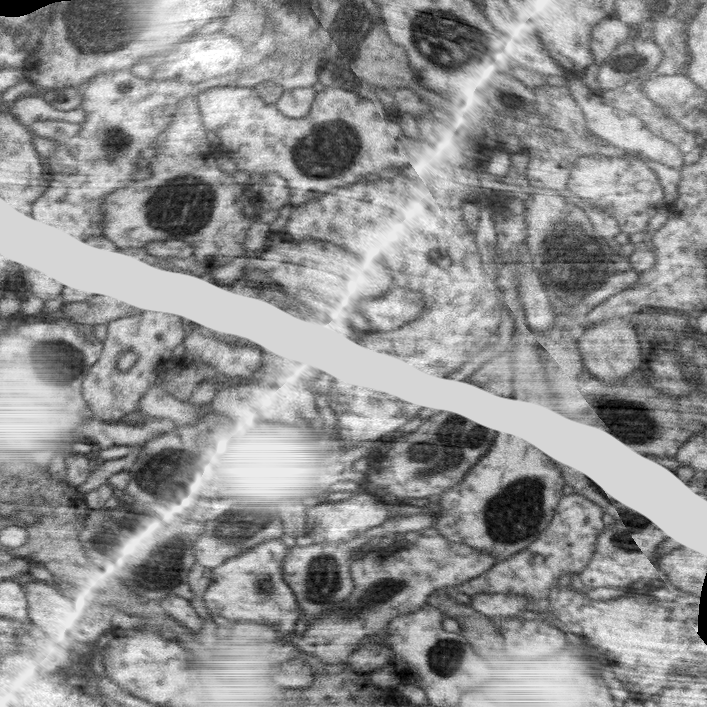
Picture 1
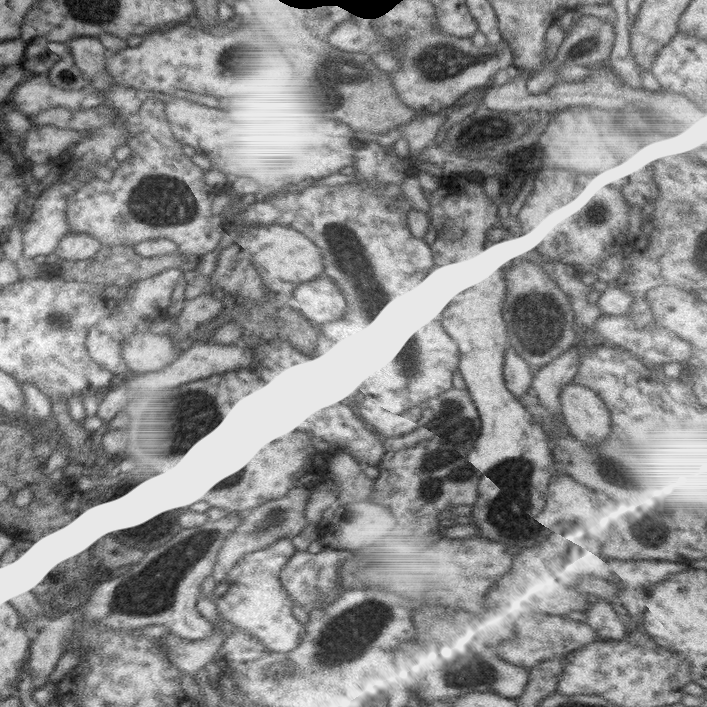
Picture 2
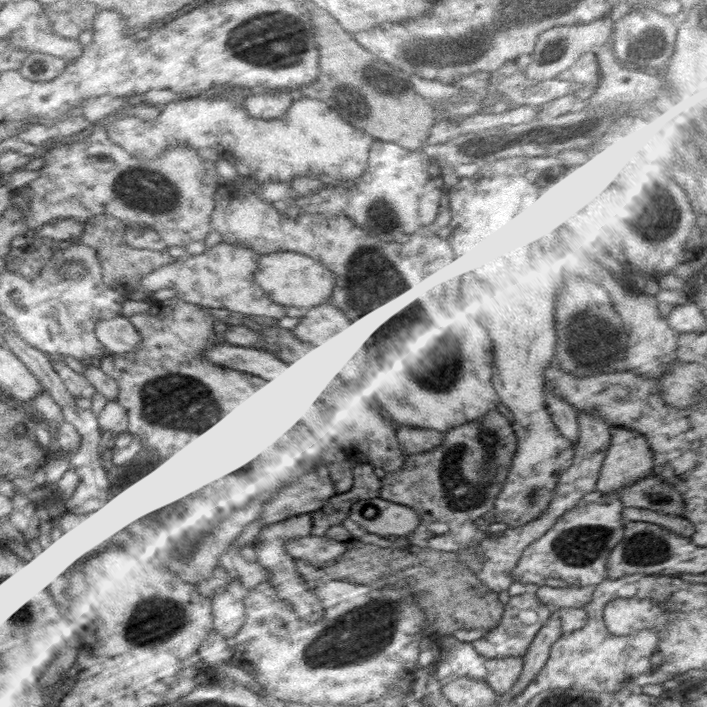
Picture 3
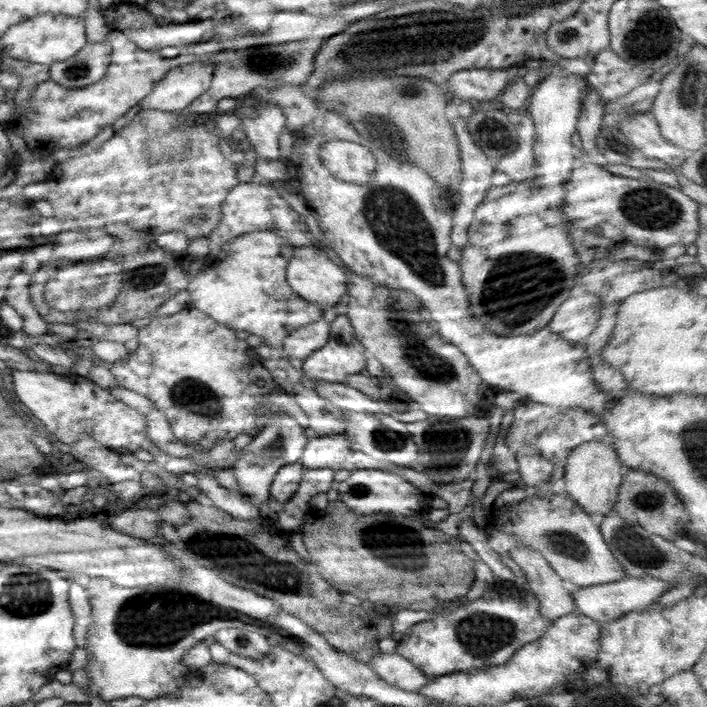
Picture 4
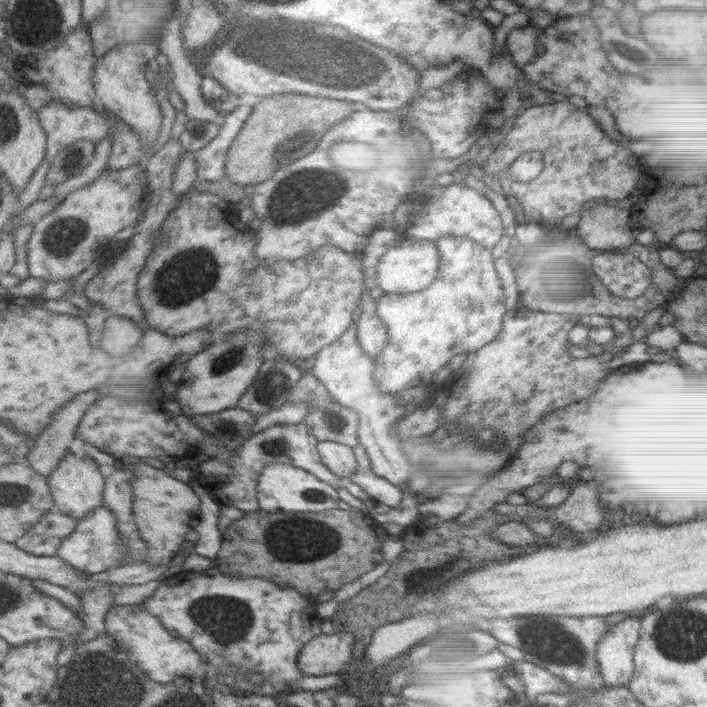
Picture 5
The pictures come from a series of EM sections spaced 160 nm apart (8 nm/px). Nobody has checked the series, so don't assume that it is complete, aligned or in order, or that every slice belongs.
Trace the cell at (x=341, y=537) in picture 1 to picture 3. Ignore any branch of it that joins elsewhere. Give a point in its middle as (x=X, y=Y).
(x=381, y=518)

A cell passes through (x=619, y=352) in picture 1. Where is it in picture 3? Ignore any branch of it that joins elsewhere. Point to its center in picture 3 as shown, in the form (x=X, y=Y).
(x=627, y=460)

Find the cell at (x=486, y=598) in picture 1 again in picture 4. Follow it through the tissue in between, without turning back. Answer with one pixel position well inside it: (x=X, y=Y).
(x=602, y=604)

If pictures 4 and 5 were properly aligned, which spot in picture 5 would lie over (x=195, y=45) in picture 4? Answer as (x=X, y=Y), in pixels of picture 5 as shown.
(x=513, y=43)

